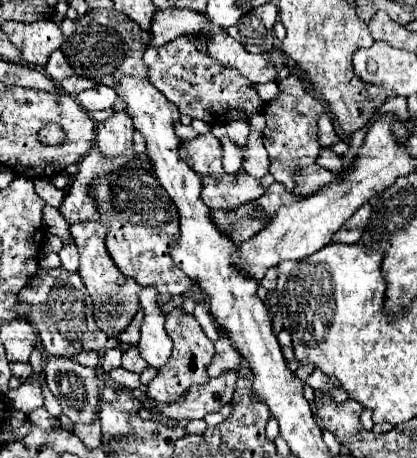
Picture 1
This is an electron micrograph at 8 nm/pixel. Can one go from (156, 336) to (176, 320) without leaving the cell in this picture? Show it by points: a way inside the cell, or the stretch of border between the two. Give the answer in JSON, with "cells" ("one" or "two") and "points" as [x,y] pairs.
{"cells":"two","points":[[159,369],[168,363],[173,352],[173,340],[168,336],[165,329],[165,316]]}

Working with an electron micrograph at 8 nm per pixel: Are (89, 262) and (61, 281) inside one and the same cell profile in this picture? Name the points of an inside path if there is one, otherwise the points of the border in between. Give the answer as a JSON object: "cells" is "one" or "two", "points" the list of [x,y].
{"cells":"two","points":[[78,273],[84,286],[88,289],[89,295],[92,297],[93,315],[95,316],[98,328],[109,337],[117,337]]}

